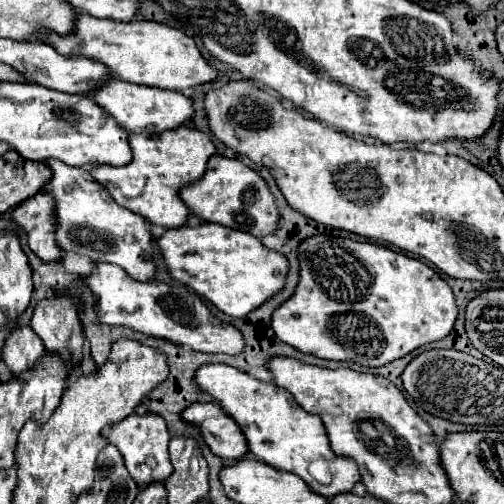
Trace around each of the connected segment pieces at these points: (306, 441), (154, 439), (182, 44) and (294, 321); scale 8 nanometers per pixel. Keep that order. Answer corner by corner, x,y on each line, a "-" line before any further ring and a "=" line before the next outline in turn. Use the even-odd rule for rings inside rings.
204,364
202,368
198,368
196,384
204,392
214,396
224,406
224,410
238,422
238,426
246,434
250,454
278,470
300,476
316,494
324,498
334,498
334,494
350,492
354,484
362,480
356,462
344,456
336,456
330,448
322,420
302,410
294,396
284,388
260,382
254,376
224,364
=
134,412
128,418
116,422
114,426
106,426
104,436
110,440
110,444
114,444
126,462
128,472
132,474
132,478
136,480
138,486
146,486
150,482
164,482
170,474
172,474
172,466
170,466
170,454
168,454
168,428
166,428
166,420
162,420
162,416
158,414
150,414
150,412
-
148,458
156,458
156,464
148,464
=
82,14
78,18
78,30
74,34
46,34
42,40
52,44
62,54
98,60
108,66
116,80
126,80
132,84
184,92
186,88
210,84
218,78
218,72
206,62
196,42
188,34
158,22
136,20
124,24
114,20
98,20
88,14
=
326,234
304,240
300,244
298,258
300,284
294,296
272,314
272,328
282,342
294,346
304,354
376,368
404,358
424,344
442,340
454,330
458,306
452,288
430,266
416,258
372,242
354,242

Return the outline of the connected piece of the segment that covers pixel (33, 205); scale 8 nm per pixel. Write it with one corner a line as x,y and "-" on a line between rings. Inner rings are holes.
36,194
14,208
12,218
24,226
30,240
30,250
42,262
60,260
60,246
54,238
54,198
50,194

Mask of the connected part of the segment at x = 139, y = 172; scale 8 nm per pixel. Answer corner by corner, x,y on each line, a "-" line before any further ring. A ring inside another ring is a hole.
182,126
178,130
168,130
158,138
146,134
130,134
130,146
134,160
126,166
98,166
92,176
100,182
110,196
124,208
142,214
152,224
166,228
180,228
188,222
190,210
180,198
180,190
202,178
206,172
206,162
218,150
208,134

